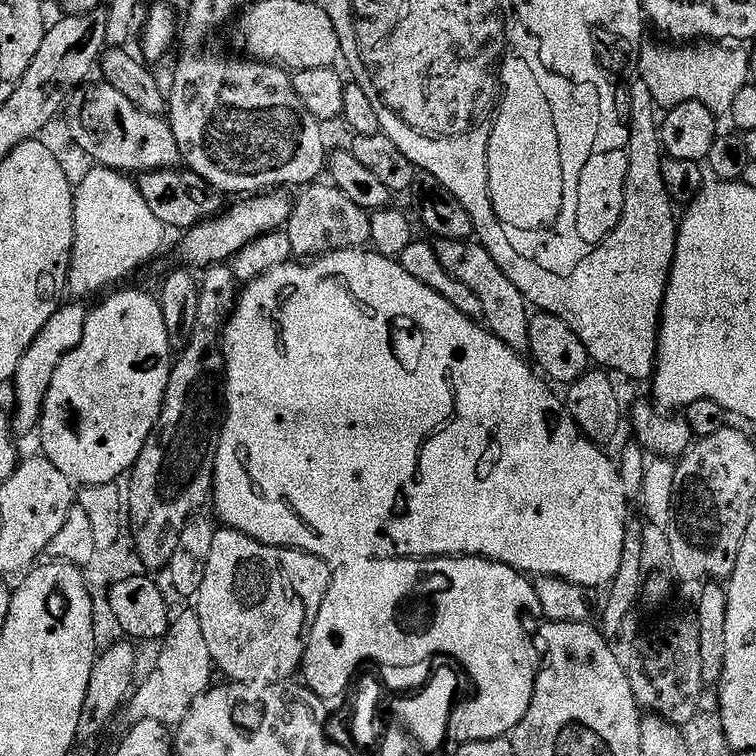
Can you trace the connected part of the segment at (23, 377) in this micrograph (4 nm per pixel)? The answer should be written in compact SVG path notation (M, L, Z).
M80 302L68 303L61 303L60 308L50 318L50 322L46 322L46 326L42 326L38 338L34 338L34 342L28 347L26 354L22 354L22 362L18 362L18 370L14 377L14 385L16 384L14 428L17 433L35 433L37 431L40 423L40 411L44 409L46 390L50 386L50 378L54 378L54 370L58 370L58 362L62 362L65 354L74 350L78 346L78 342L82 342L89 309L83 308L80 305L83 303Z

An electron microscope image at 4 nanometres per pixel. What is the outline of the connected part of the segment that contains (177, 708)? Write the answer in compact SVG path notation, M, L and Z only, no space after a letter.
M188 610L169 623L162 647L164 649L161 650L152 673L145 680L143 677L139 681L131 697L130 707L127 709L129 721L153 720L166 726L179 726L184 720L183 706L194 702L213 683L214 665L210 650L206 647L206 638L202 635L202 622L195 610Z

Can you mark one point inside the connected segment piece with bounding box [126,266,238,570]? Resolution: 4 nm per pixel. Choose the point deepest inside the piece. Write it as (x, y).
(172, 479)

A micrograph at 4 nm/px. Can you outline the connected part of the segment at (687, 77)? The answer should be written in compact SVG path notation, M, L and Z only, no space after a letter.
M700 42L695 46L660 44L645 43L638 63L651 103L667 110L678 107L682 102L702 102L702 106L717 116L727 115L736 94L750 80L750 58L746 51L740 49L743 47L725 46L720 42Z

